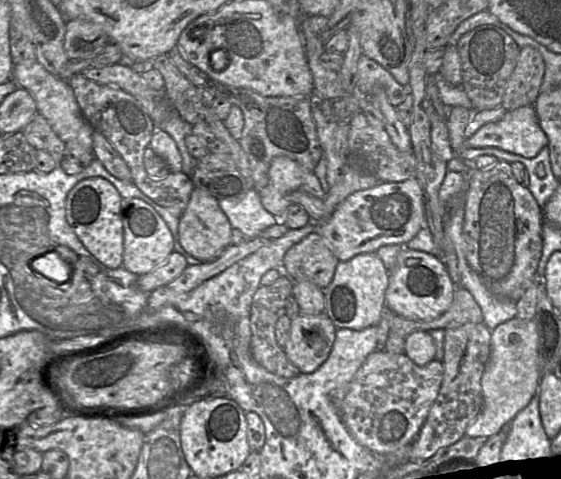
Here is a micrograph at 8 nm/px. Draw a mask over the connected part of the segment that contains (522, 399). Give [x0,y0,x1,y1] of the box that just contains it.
[467,316,540,437]

